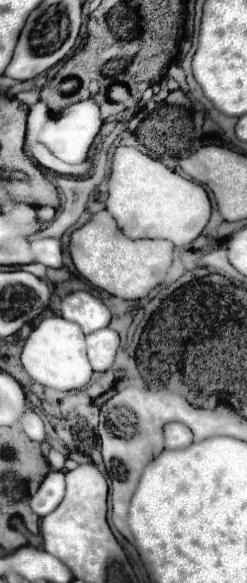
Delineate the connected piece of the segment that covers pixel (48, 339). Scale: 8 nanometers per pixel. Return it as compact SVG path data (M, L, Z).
M47 316L33 328L21 350L21 364L35 382L63 392L85 388L93 376L85 352L85 334L77 324L67 322L61 316Z

